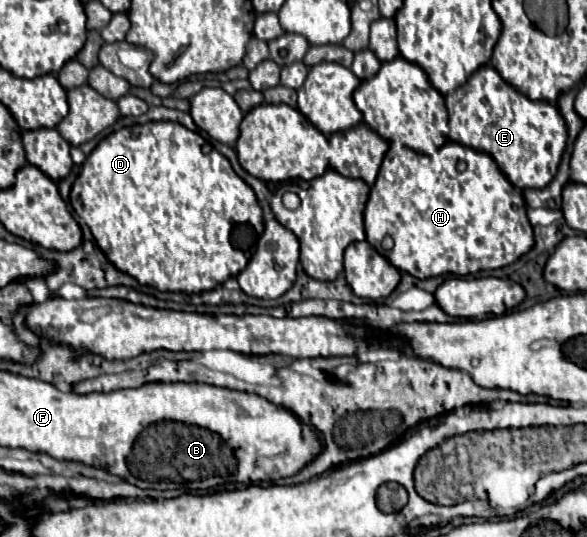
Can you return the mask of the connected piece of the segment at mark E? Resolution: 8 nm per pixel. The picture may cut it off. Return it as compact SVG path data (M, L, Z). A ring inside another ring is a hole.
M489 65L477 69L477 73L473 73L465 85L457 87L449 95L443 95L443 99L445 99L447 125L449 125L447 141L489 153L517 189L527 189L527 187L541 189L555 177L561 155L567 145L567 129L561 113L553 105L549 105L547 101L531 101L529 97L513 89L509 83L505 83L503 77Z

